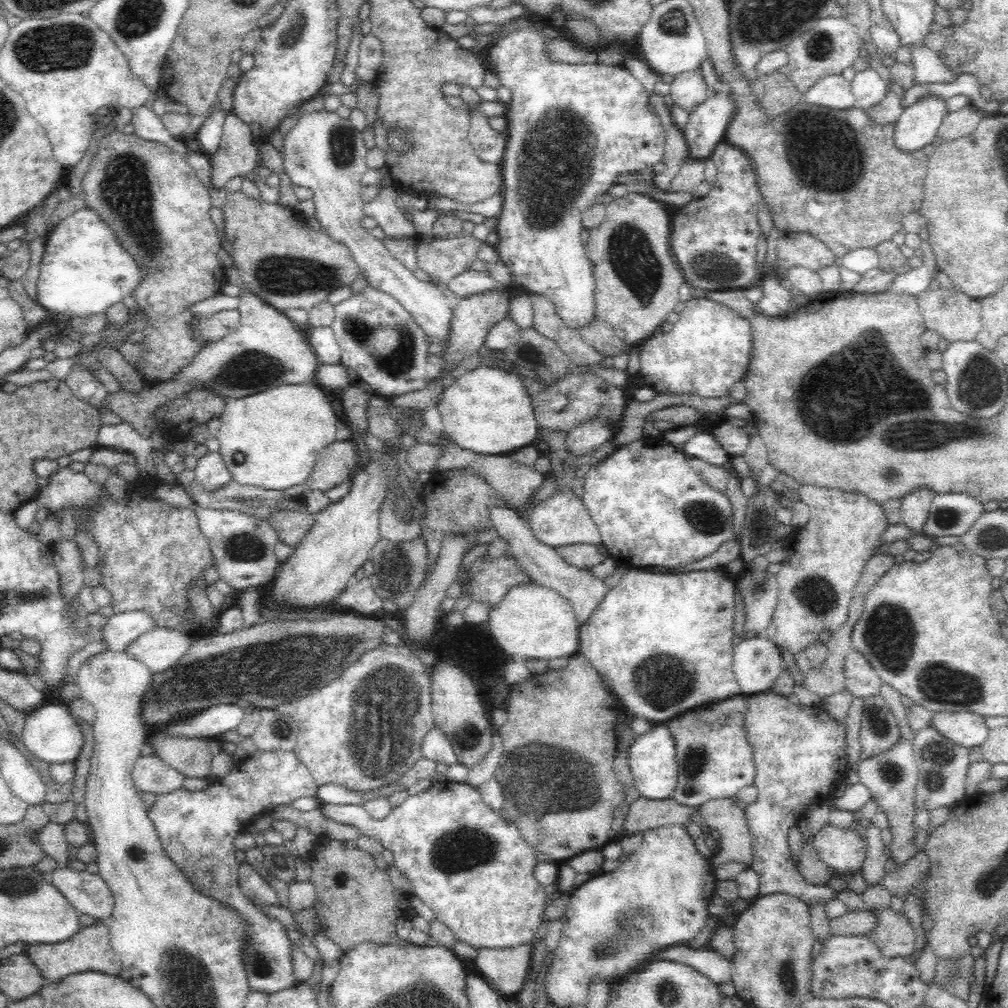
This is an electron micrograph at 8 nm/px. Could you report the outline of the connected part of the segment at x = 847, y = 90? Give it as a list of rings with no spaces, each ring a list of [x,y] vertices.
[[[829,75],[818,80],[803,96],[806,103],[848,110],[857,106],[856,97],[851,92],[851,84],[842,75]]]

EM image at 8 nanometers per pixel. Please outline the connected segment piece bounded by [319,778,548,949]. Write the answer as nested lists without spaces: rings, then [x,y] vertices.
[[[441,778],[440,780],[434,780],[428,790],[424,792],[419,792],[415,795],[410,795],[400,806],[393,808],[382,820],[376,820],[372,818],[368,811],[362,806],[356,806],[355,804],[319,804],[319,809],[321,813],[326,818],[334,820],[334,822],[339,822],[340,824],[348,824],[358,827],[360,830],[360,836],[366,835],[370,838],[375,838],[380,840],[384,848],[392,851],[394,856],[394,864],[408,880],[410,880],[413,886],[413,894],[420,898],[426,906],[429,906],[436,915],[436,918],[443,922],[452,932],[457,940],[463,940],[466,944],[474,946],[476,949],[481,948],[516,948],[520,944],[532,944],[535,941],[534,934],[542,922],[542,914],[547,906],[546,891],[544,887],[536,881],[534,875],[532,875],[532,870],[536,866],[536,854],[535,849],[533,849],[524,840],[524,837],[518,832],[515,824],[510,823],[499,811],[492,810],[480,796],[477,787],[474,787],[466,782],[459,783],[455,781],[447,781]]]

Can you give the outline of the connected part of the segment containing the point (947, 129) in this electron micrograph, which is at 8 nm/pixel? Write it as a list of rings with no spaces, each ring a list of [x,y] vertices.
[[[970,103],[958,111],[946,113],[937,132],[938,138],[952,141],[970,134],[982,120],[978,111]]]

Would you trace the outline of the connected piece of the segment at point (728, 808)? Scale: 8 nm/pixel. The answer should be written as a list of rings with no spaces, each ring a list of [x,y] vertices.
[[[722,797],[710,799],[701,804],[698,808],[699,813],[707,826],[715,830],[718,837],[718,852],[713,854],[709,859],[714,868],[725,862],[738,861],[750,866],[753,859],[753,850],[751,847],[751,836],[749,833],[748,823],[746,822],[744,811],[732,801],[731,797]]]

